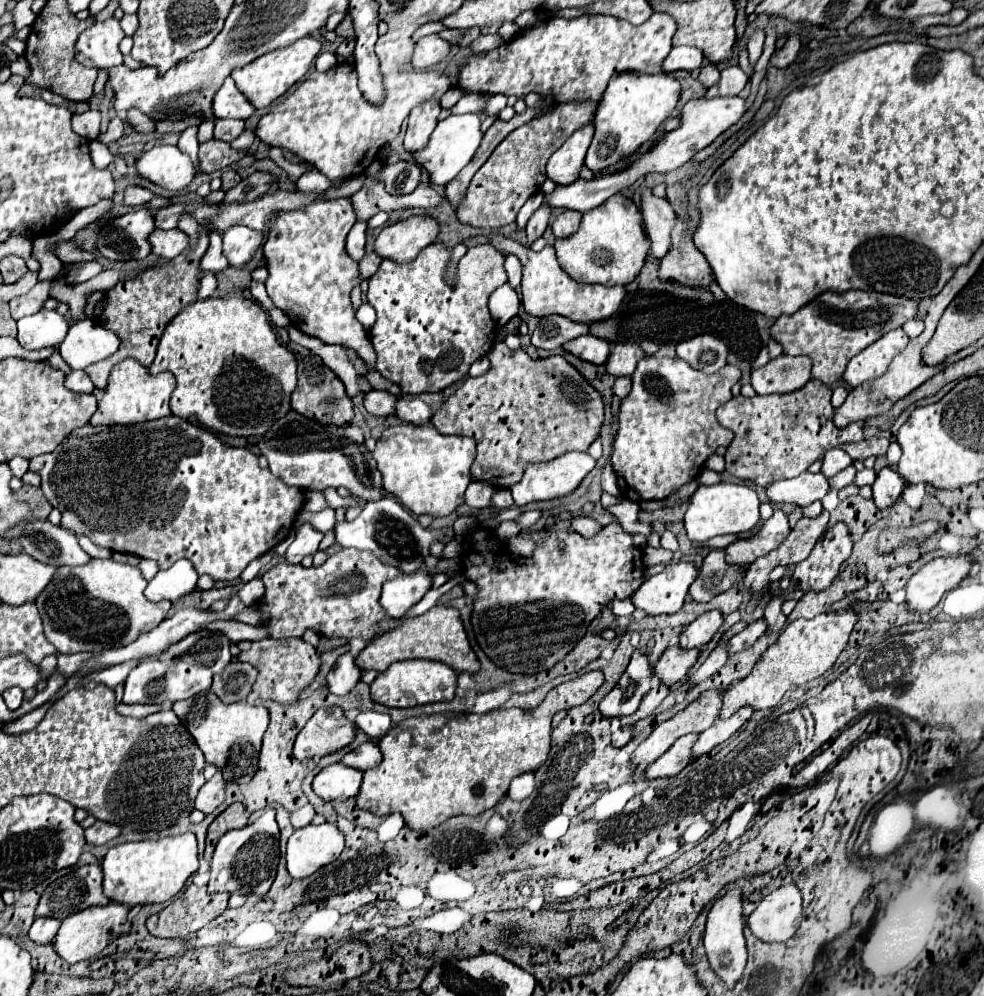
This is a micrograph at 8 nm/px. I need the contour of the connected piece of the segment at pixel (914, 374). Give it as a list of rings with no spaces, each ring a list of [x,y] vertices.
[[[940,291],[940,293],[930,301],[930,305],[928,305],[928,317],[924,319],[926,329],[922,331],[922,335],[918,335],[916,339],[910,339],[908,347],[906,347],[900,355],[896,355],[896,357],[892,359],[888,371],[886,371],[882,377],[878,377],[878,379],[872,381],[872,387],[870,387],[870,381],[868,381],[868,383],[862,383],[862,385],[854,387],[854,389],[848,393],[844,405],[838,407],[838,409],[836,409],[836,415],[834,415],[834,423],[836,423],[838,427],[846,427],[846,425],[852,423],[852,421],[864,421],[866,417],[874,417],[874,415],[880,415],[880,413],[888,411],[898,399],[906,397],[906,395],[912,393],[916,387],[920,387],[924,381],[928,381],[932,375],[936,375],[938,371],[942,371],[942,365],[938,365],[938,367],[928,367],[928,365],[922,361],[922,349],[924,349],[924,345],[932,339],[932,335],[934,335],[934,331],[936,331],[936,325],[938,325],[938,321],[940,321],[940,317],[942,317],[944,311],[946,311],[944,293]]]

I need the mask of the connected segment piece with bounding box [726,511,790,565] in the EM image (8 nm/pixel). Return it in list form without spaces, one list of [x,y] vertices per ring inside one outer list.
[[[774,511],[774,515],[764,521],[762,529],[750,537],[734,541],[726,547],[726,561],[728,565],[748,565],[754,563],[758,557],[776,549],[790,533],[788,517],[782,511]]]

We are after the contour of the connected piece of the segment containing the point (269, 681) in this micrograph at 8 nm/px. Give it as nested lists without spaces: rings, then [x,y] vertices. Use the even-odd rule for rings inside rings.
[[[290,637],[290,639],[262,639],[254,641],[248,651],[242,651],[238,655],[238,661],[250,663],[258,669],[256,683],[252,687],[254,693],[258,693],[260,699],[270,699],[278,701],[284,705],[296,703],[298,695],[314,681],[314,677],[320,671],[320,655],[318,651],[302,641],[300,637]]]

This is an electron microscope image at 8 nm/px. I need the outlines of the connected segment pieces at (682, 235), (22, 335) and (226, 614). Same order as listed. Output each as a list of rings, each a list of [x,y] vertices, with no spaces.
[[[692,205],[686,207],[684,217],[676,213],[672,229],[672,249],[660,259],[658,277],[688,287],[710,287],[714,281],[712,267],[706,257],[694,247],[692,233],[700,223],[700,211]]]
[[[42,309],[18,321],[18,341],[24,349],[58,347],[68,333],[68,321],[54,309]]]
[[[232,595],[228,607],[226,607],[224,611],[220,611],[220,613],[202,611],[202,609],[194,609],[194,607],[190,607],[190,609],[182,609],[182,611],[176,611],[172,617],[164,619],[156,629],[152,629],[150,633],[140,635],[132,645],[126,645],[126,647],[120,647],[120,649],[108,649],[108,651],[104,651],[102,655],[98,655],[96,659],[88,661],[88,663],[86,663],[76,675],[84,675],[84,673],[92,673],[92,671],[100,671],[100,669],[104,669],[104,667],[112,667],[112,665],[124,663],[124,661],[128,661],[128,659],[140,659],[140,661],[142,661],[142,659],[146,659],[146,657],[150,657],[150,655],[158,655],[158,653],[162,653],[168,645],[172,645],[172,643],[180,641],[182,637],[186,637],[186,635],[198,631],[204,623],[210,623],[210,621],[216,621],[216,619],[226,619],[226,621],[228,621],[228,619],[232,619],[236,613],[240,613],[244,608],[245,605],[240,601],[240,597],[238,597],[238,595]]]

